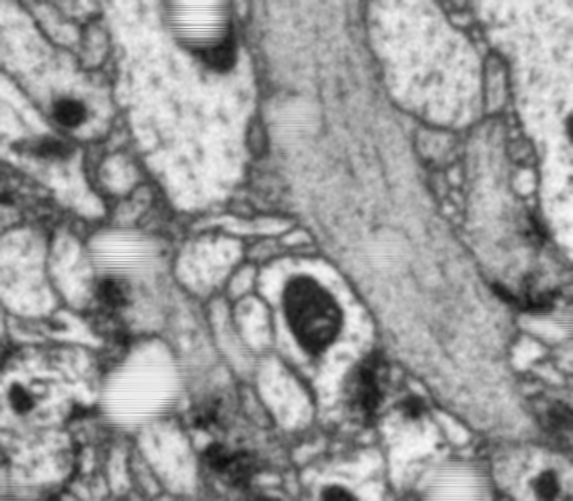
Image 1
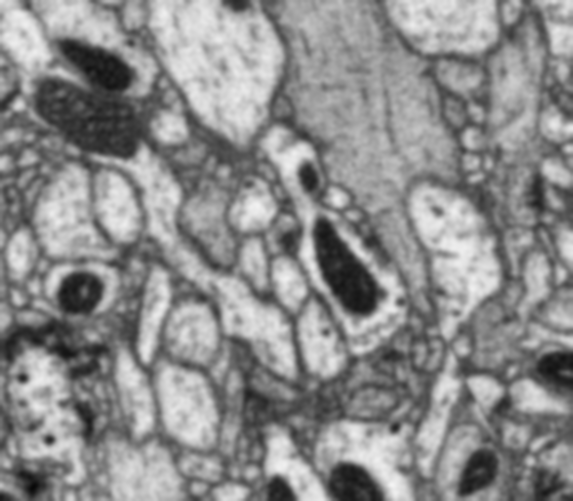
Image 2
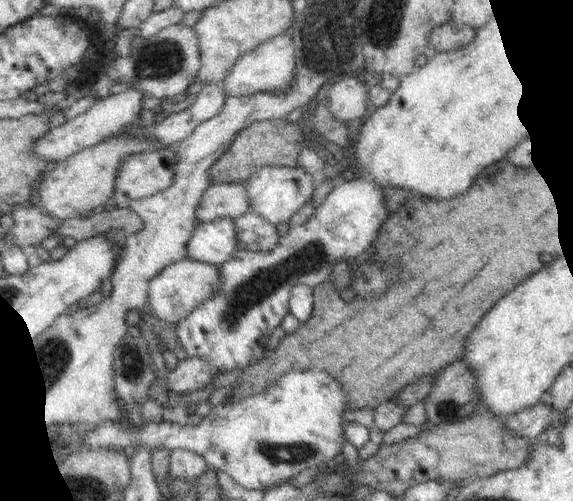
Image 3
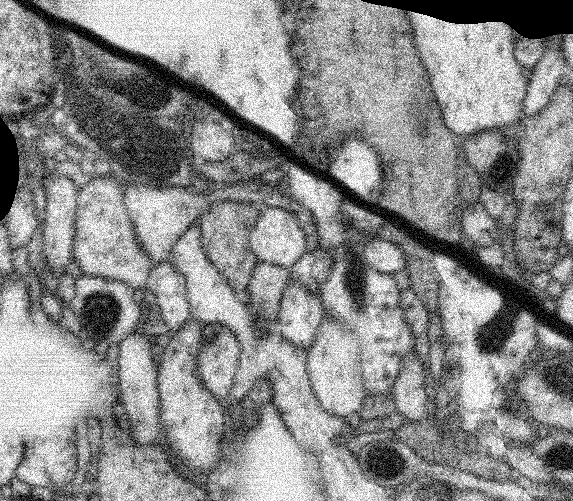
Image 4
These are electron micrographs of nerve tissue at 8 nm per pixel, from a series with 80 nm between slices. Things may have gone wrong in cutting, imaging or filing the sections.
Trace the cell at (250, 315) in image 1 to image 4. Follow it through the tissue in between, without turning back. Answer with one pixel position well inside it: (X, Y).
(301, 316)

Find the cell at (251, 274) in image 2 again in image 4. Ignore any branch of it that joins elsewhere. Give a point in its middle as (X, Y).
(266, 286)

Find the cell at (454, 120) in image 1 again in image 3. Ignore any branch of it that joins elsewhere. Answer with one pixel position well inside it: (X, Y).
(527, 337)

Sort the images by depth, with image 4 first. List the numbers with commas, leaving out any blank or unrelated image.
4, 3, 2, 1

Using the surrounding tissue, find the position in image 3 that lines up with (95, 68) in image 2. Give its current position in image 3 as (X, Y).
(378, 15)

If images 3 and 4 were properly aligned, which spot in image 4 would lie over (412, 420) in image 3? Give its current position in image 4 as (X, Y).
(496, 217)

